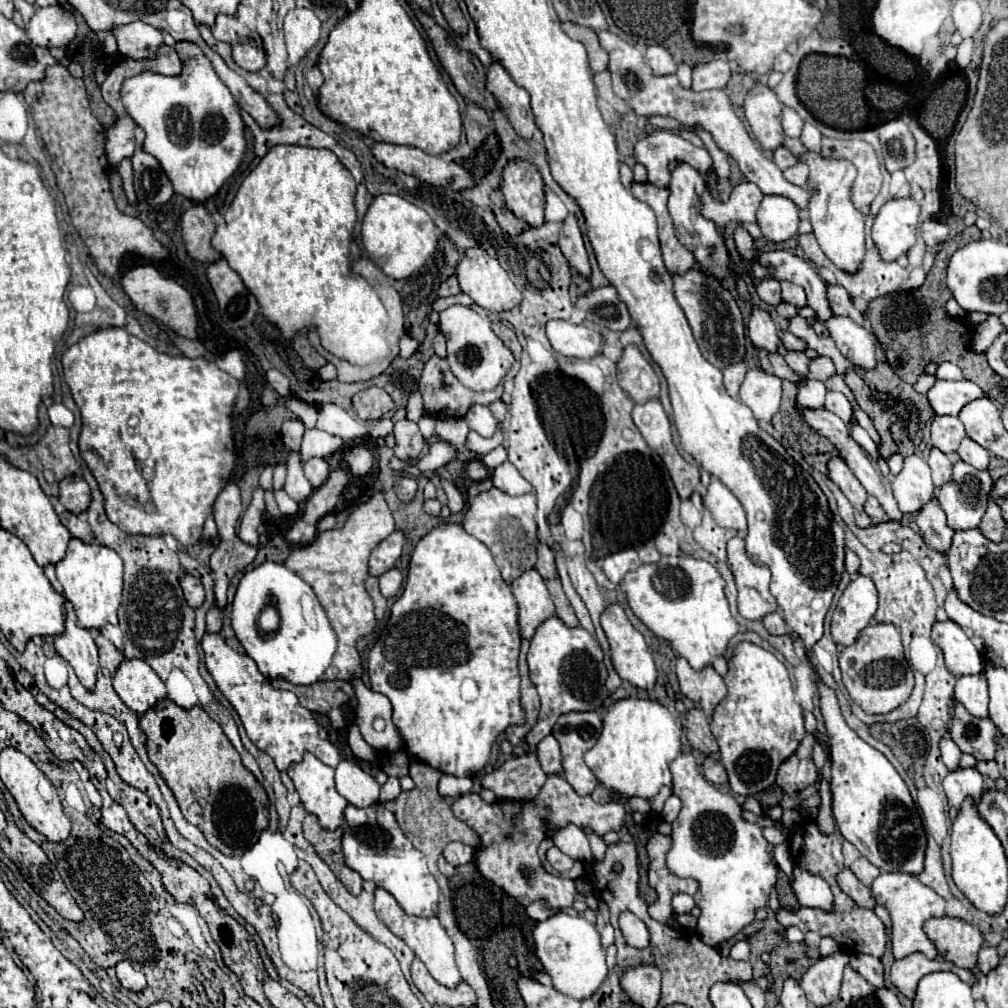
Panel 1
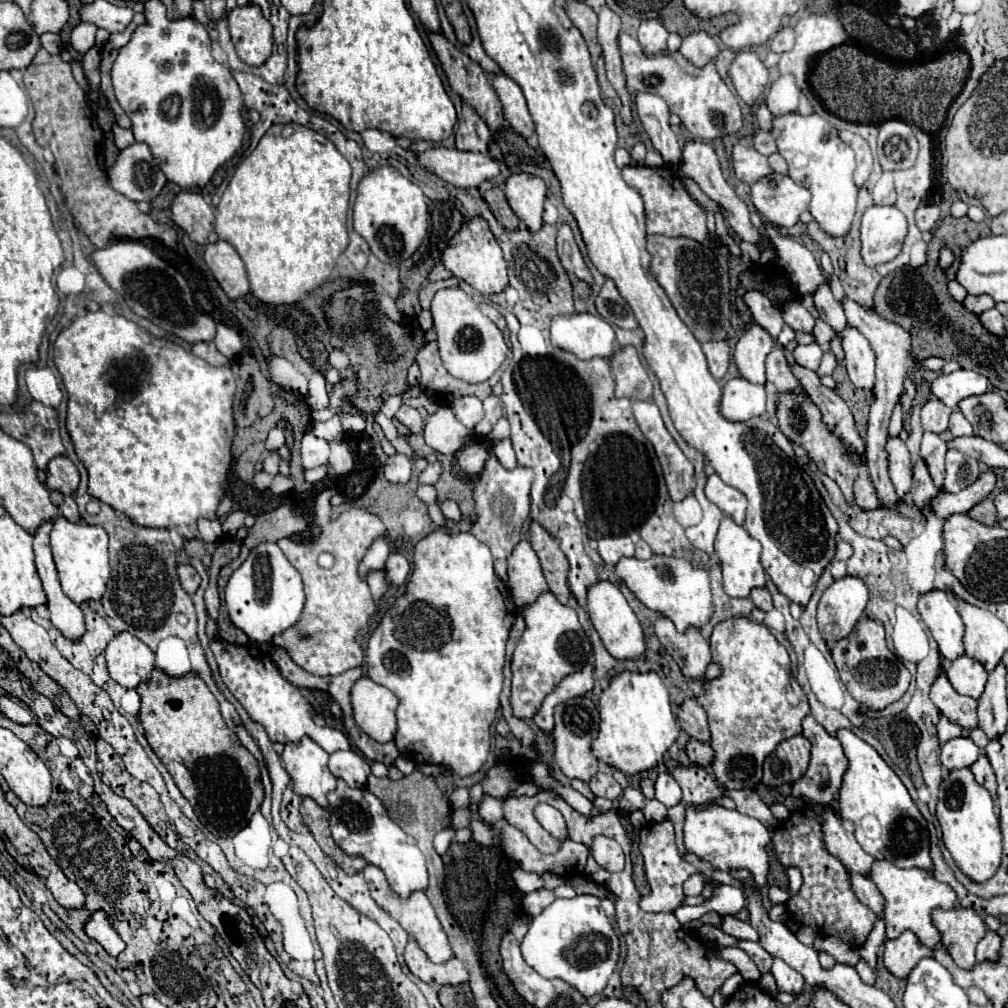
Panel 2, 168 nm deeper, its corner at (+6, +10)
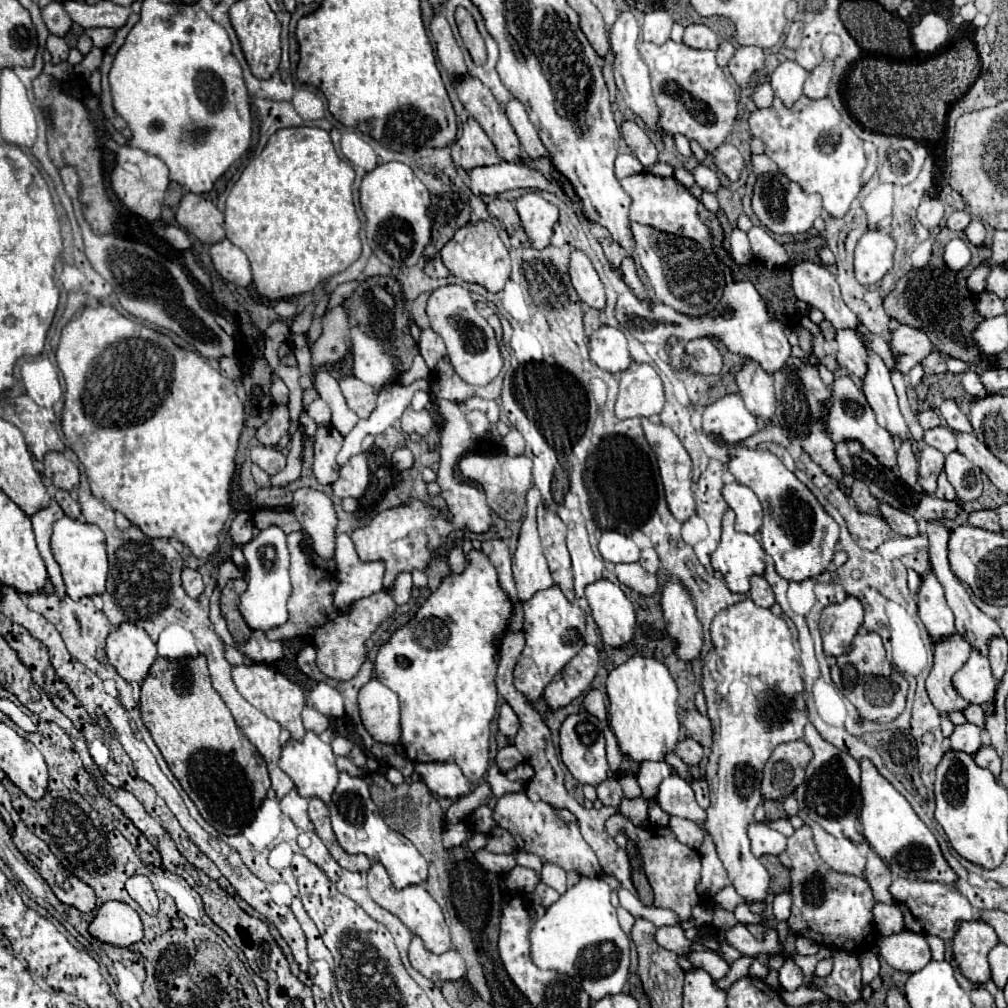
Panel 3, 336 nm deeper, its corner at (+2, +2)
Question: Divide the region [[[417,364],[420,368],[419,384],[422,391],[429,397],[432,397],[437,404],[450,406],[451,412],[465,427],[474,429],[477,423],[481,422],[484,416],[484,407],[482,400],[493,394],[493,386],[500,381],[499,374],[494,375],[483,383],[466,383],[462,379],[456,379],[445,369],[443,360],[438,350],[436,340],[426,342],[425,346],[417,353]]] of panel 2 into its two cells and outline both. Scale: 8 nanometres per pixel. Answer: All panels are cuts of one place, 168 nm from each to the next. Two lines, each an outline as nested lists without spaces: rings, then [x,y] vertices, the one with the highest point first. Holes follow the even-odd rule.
[[[436,340],[426,342],[425,346],[418,351],[417,364],[420,368],[419,384],[422,391],[440,405],[450,406],[458,397],[466,395],[484,400],[493,395],[493,386],[500,381],[499,374],[476,384],[456,379],[445,369]]]
[[[473,395],[458,397],[456,401],[450,404],[451,412],[465,427],[474,429],[477,423],[481,422],[484,416],[484,407],[482,400]]]

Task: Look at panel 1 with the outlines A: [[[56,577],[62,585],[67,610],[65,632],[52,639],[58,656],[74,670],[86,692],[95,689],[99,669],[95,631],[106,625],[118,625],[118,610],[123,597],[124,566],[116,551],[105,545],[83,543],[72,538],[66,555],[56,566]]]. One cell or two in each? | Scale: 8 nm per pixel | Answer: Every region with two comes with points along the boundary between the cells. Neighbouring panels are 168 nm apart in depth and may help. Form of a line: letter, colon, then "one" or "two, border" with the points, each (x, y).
A: two, border (66, 602), (72, 607), (77, 624), (94, 631)

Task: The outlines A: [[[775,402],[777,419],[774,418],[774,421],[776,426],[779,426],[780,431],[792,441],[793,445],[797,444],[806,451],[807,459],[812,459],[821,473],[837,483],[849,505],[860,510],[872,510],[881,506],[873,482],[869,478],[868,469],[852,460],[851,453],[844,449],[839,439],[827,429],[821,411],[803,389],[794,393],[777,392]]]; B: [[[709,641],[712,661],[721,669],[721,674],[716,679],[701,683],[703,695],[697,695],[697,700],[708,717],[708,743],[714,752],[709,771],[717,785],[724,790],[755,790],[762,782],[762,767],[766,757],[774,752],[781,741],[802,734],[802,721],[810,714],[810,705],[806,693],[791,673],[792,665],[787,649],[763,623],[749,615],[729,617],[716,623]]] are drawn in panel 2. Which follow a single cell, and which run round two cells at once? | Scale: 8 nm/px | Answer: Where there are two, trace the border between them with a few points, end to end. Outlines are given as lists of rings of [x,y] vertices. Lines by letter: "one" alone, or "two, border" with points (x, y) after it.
A: two, border (861, 466), (853, 484), (853, 503), (855, 505)
B: one

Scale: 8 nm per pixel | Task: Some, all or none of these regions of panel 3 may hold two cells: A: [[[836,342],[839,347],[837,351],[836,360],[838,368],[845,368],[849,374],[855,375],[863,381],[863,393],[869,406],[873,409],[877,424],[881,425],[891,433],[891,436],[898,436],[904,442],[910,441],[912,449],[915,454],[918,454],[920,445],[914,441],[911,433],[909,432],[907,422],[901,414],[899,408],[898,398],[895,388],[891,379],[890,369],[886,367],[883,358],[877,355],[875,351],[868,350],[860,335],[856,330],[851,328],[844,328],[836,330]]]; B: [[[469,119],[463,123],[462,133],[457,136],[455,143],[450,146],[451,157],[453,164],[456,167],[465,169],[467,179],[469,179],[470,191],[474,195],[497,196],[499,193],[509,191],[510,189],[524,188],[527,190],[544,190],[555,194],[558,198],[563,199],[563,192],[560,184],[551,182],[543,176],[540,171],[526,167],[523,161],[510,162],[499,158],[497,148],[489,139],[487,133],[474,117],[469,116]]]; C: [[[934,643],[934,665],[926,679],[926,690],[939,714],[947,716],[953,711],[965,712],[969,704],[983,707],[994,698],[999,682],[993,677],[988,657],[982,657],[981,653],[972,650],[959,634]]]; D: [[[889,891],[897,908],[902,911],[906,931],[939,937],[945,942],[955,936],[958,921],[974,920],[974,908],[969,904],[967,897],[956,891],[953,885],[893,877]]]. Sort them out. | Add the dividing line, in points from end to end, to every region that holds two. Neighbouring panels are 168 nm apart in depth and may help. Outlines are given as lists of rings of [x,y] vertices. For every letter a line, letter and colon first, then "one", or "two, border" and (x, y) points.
A: two, border (868, 350), (865, 354), (865, 371), (862, 378)
B: two, border (502, 161), (487, 165), (477, 165), (466, 170)
C: two, border (972, 650), (964, 663), (951, 677), (952, 686), (969, 703)
D: one

